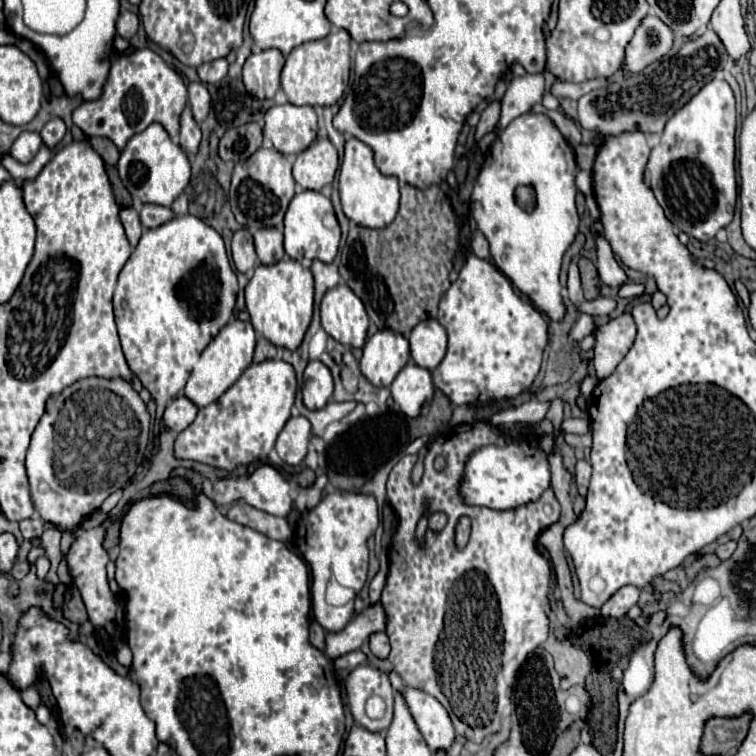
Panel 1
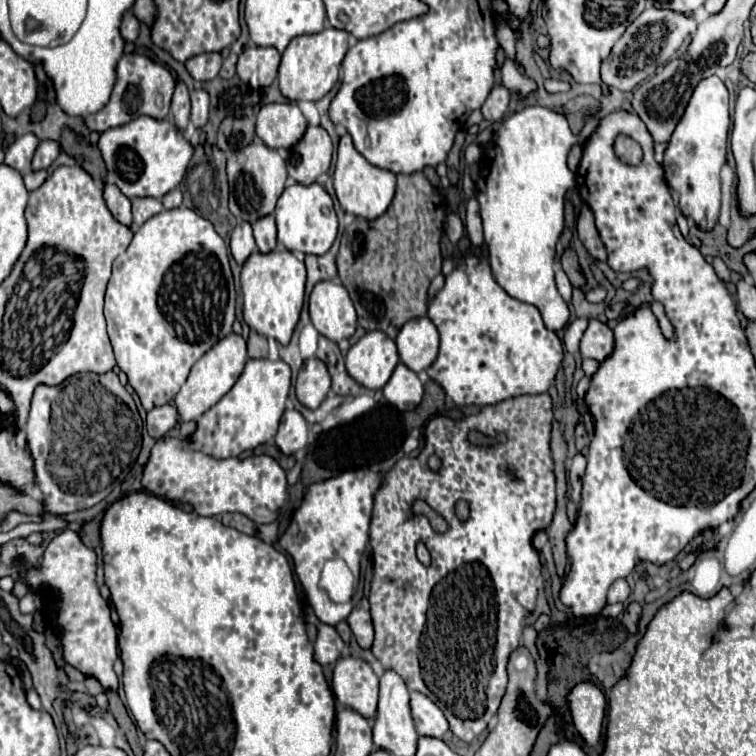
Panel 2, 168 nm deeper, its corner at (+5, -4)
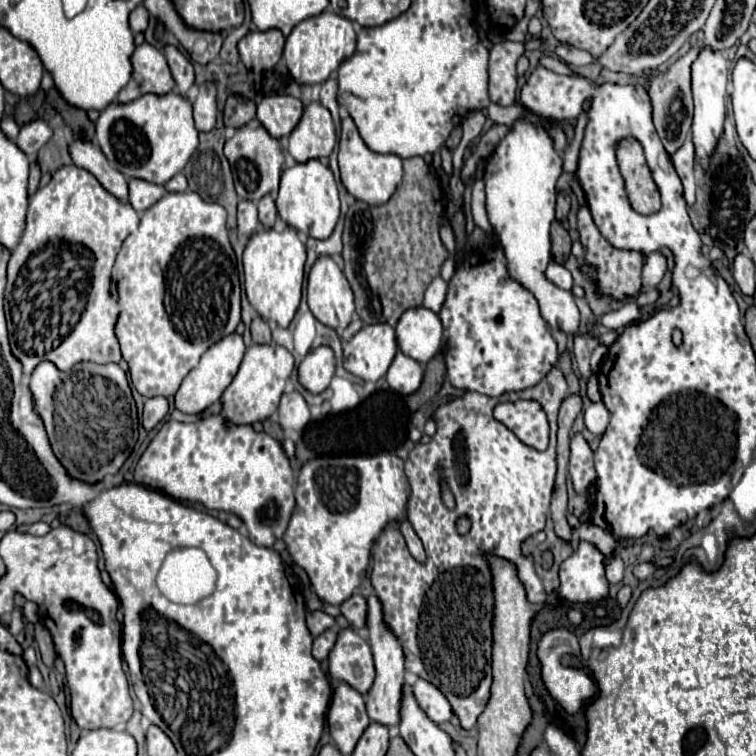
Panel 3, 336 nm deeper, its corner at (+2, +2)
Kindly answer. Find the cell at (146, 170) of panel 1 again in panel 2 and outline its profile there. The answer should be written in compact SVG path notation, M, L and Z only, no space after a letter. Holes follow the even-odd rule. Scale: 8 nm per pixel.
M138 117L122 127L108 129L100 135L98 147L106 161L108 181L116 185L128 199L154 197L162 199L168 191L180 185L192 157L192 145L184 135L168 121L156 121L152 117Z

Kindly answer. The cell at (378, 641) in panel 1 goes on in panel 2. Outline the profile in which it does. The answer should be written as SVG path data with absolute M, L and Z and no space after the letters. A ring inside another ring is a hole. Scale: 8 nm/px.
M364 597L358 605L354 605L352 613L348 615L348 625L362 649L370 649L374 641L374 627L372 627L372 615L370 615L370 603Z

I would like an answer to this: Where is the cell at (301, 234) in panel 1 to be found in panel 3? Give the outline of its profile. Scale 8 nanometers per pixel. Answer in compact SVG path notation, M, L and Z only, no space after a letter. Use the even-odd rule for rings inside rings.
M311 159L305 163L295 163L293 167L285 167L281 173L279 195L275 201L277 201L277 213L287 225L315 239L327 239L339 219L337 183L335 183L333 171L327 165L323 165L319 159Z

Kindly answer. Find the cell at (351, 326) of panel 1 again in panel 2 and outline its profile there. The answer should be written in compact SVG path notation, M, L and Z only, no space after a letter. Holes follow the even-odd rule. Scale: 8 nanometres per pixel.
M318 283L310 295L312 325L330 341L350 339L356 331L354 303L342 283Z

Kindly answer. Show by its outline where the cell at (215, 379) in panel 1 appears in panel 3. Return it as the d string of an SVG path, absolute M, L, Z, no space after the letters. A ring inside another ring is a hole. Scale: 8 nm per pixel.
M231 333L231 335L223 337L221 341L217 341L215 345L211 345L211 347L203 353L199 365L197 365L195 369L191 369L191 373L187 373L187 377L183 379L179 391L175 393L175 407L177 407L181 413L191 413L191 415L195 415L195 413L201 413L203 409L207 409L209 405L217 403L217 401L221 399L223 391L225 391L225 389L229 387L229 383L233 381L233 377L235 377L235 373L237 373L237 369L239 369L239 365L241 365L241 359L243 359L243 355L245 355L245 349L247 349L247 347L245 347L241 335L237 335L237 333Z

